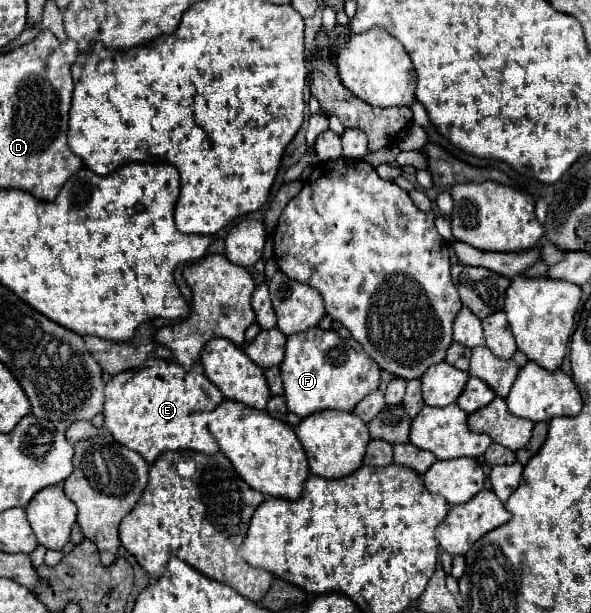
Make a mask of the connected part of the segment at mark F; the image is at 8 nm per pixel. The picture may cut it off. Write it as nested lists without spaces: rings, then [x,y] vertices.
[[[318,326],[288,336],[280,370],[288,410],[300,418],[322,410],[354,410],[366,394],[378,390],[382,372],[354,338],[342,338],[334,330],[322,330]]]

